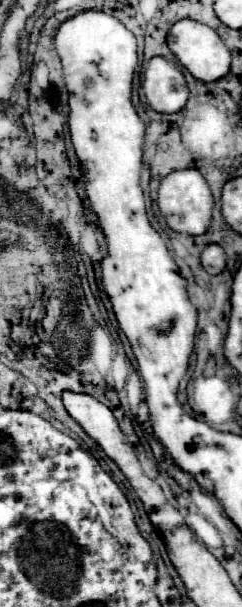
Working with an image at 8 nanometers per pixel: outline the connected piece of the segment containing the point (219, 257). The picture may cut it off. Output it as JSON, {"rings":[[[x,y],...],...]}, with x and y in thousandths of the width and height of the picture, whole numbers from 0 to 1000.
{"rings":[[[864,402],[831,415],[831,435],[864,451],[913,451],[930,445],[930,415],[905,402]]]}

